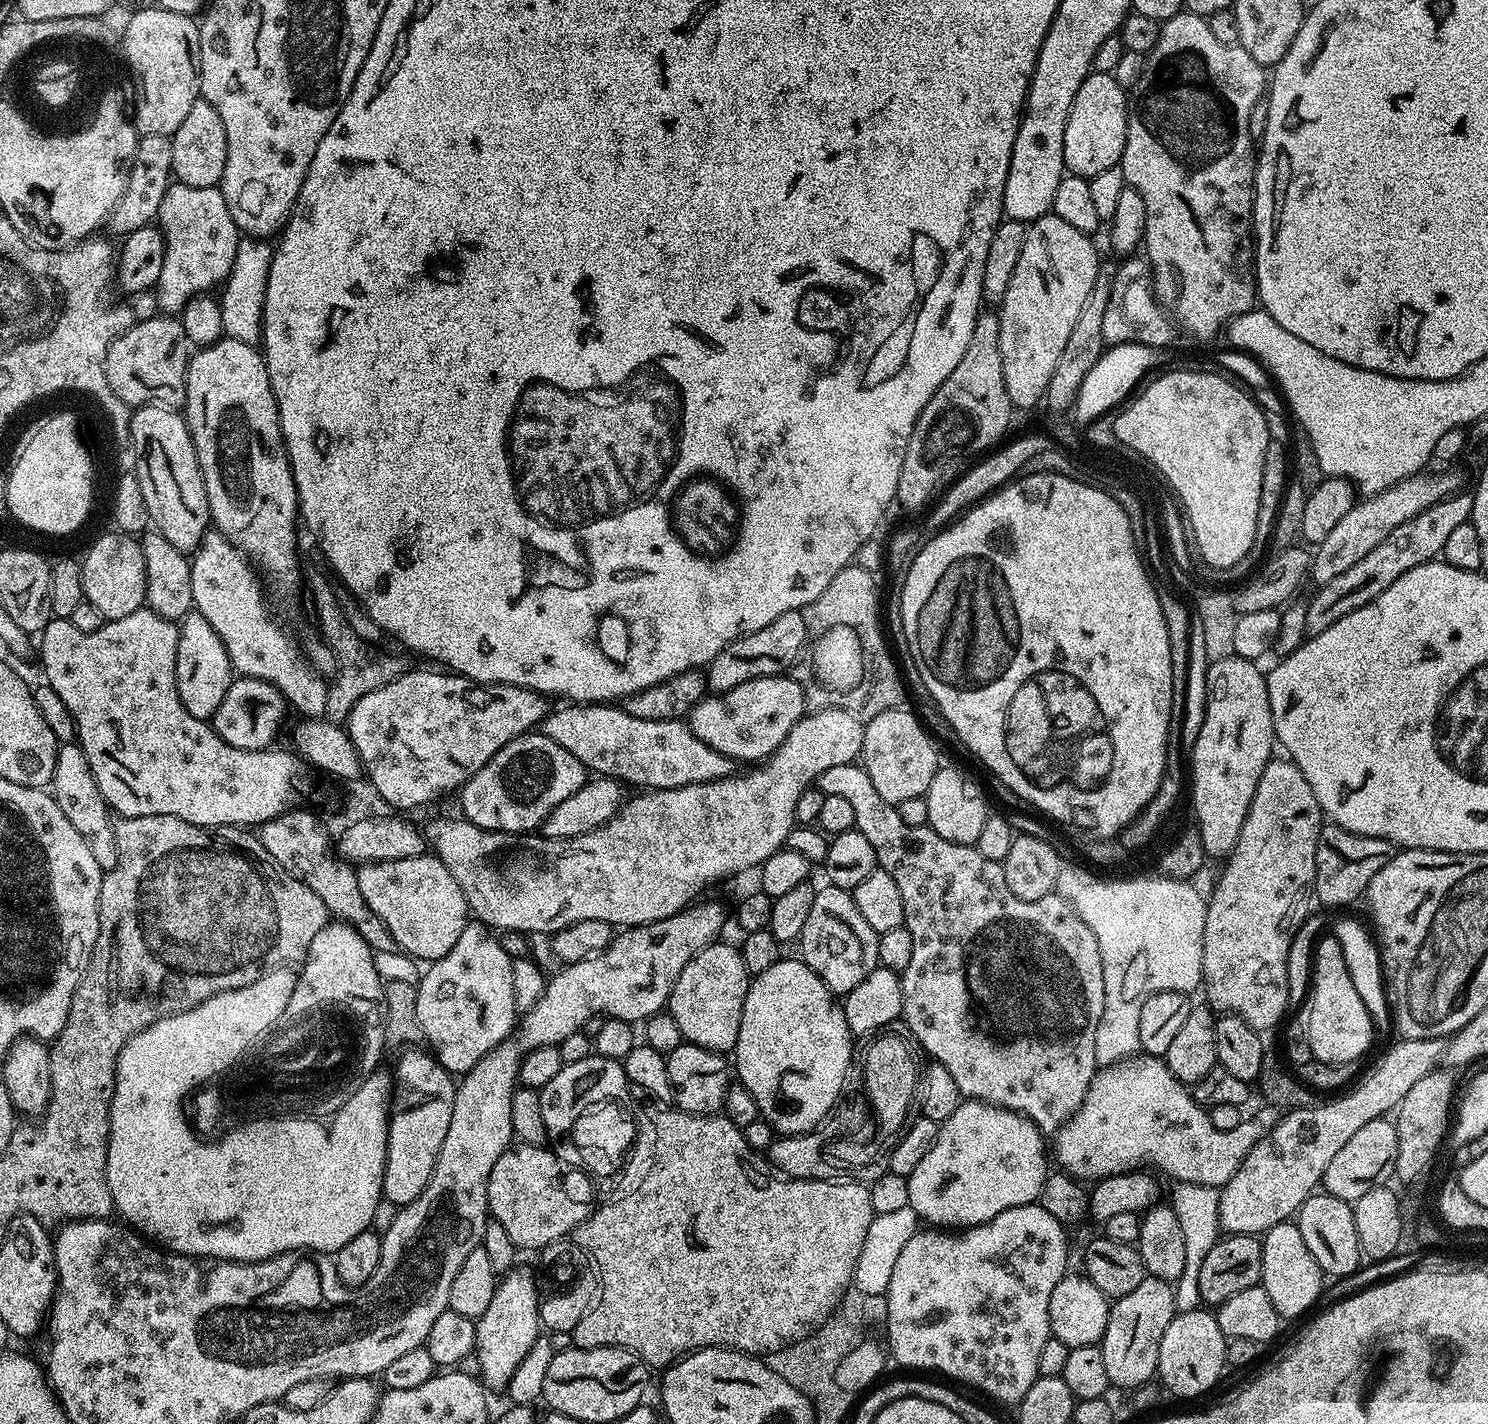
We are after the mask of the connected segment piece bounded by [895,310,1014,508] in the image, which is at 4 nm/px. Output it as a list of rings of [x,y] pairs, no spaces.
[[[992,310],[981,311],[980,317],[974,322],[974,334],[970,338],[970,346],[966,346],[966,354],[962,354],[962,362],[954,366],[950,378],[946,378],[946,382],[938,386],[934,398],[926,402],[910,434],[910,442],[906,446],[906,458],[902,458],[902,474],[898,474],[898,490],[895,498],[897,505],[901,504],[904,508],[931,505],[945,489],[956,483],[961,473],[973,461],[983,457],[989,450],[995,449],[1005,439],[1003,436],[1008,432],[1008,423],[1012,420],[1014,409],[1006,394],[1006,378],[1002,374],[1000,317],[995,311],[988,311]]]

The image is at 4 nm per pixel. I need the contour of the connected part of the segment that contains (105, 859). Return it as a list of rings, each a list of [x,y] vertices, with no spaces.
[[[79,743],[60,744],[56,750],[56,765],[50,791],[58,802],[58,810],[66,814],[70,826],[82,834],[82,842],[86,842],[102,869],[109,869],[118,862],[118,846],[114,838],[114,816],[108,804],[102,798],[102,790],[98,790],[98,782],[94,782],[94,774],[90,762],[86,762],[86,754]]]

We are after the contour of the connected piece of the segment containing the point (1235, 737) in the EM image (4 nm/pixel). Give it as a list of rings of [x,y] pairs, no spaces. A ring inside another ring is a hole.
[[[1235,654],[1214,660],[1208,666],[1208,701],[1206,702],[1206,710],[1204,711],[1204,721],[1202,722],[1202,730],[1198,730],[1198,738],[1194,742],[1194,746],[1190,749],[1192,756],[1192,808],[1196,811],[1196,820],[1194,826],[1201,832],[1202,846],[1204,847],[1205,857],[1220,856],[1227,858],[1234,850],[1234,846],[1238,842],[1238,834],[1244,825],[1244,819],[1248,813],[1250,802],[1254,798],[1254,790],[1258,786],[1258,782],[1262,778],[1262,770],[1267,766],[1269,760],[1273,759],[1272,744],[1277,743],[1276,731],[1272,725],[1272,715],[1270,714],[1270,698],[1268,697],[1268,682],[1263,671],[1256,669],[1257,665],[1250,660],[1244,660]]]

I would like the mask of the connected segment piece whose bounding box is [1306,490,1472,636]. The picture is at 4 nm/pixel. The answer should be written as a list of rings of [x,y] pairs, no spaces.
[[[1461,490],[1402,523],[1384,541],[1378,543],[1370,554],[1366,554],[1360,562],[1355,562],[1350,570],[1343,571],[1328,584],[1319,585],[1315,589],[1316,597],[1310,602],[1307,601],[1306,604],[1308,609],[1307,635],[1322,634],[1322,630],[1334,626],[1338,618],[1346,618],[1346,614],[1378,598],[1378,594],[1382,594],[1386,586],[1398,582],[1398,578],[1402,578],[1406,570],[1414,570],[1414,566],[1429,564],[1437,559],[1443,553],[1450,533],[1456,527],[1469,523],[1471,518],[1472,497],[1467,491]]]

